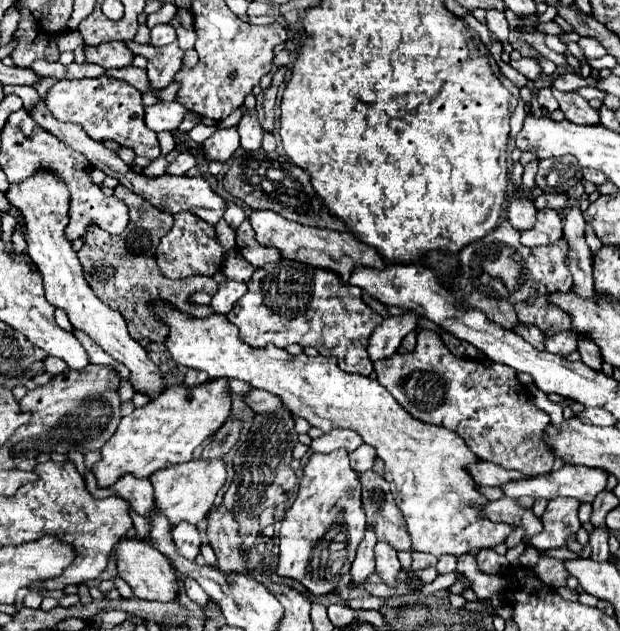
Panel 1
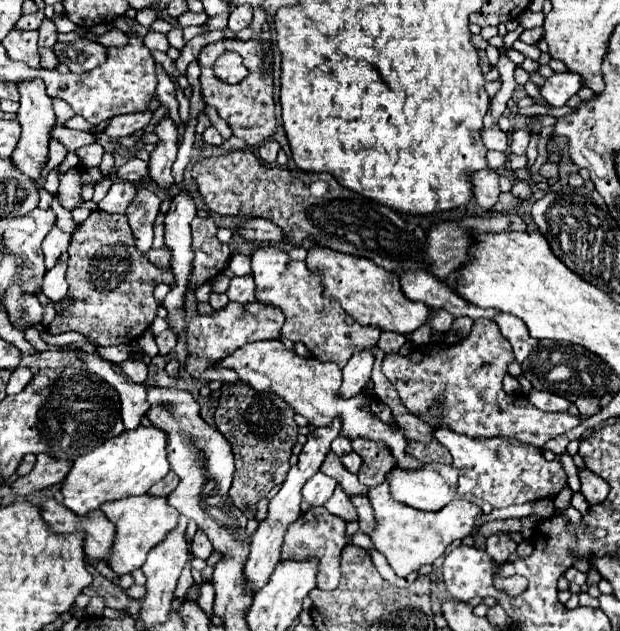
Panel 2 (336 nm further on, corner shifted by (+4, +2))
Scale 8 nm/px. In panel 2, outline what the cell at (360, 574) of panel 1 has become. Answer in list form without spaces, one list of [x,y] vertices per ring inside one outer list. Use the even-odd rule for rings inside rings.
[[[336,486],[334,496],[326,502],[326,510],[330,510],[332,514],[340,516],[346,522],[354,522],[358,518],[358,514],[354,512],[354,506],[352,506],[352,500],[344,494],[344,490],[340,486]]]

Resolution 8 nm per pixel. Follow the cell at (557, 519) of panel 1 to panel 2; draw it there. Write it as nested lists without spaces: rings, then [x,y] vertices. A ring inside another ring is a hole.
[[[494,534],[486,540],[486,552],[497,564],[503,564],[512,552],[516,552],[516,542],[510,534]]]

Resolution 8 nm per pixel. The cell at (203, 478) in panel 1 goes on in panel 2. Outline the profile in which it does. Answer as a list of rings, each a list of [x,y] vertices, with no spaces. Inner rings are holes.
[[[142,494],[142,496],[126,496],[122,500],[114,500],[114,502],[106,502],[102,504],[102,512],[108,516],[110,522],[116,524],[116,540],[114,540],[114,548],[110,552],[110,556],[106,558],[108,566],[118,574],[130,574],[136,568],[140,568],[146,560],[146,554],[158,546],[172,528],[178,526],[178,510],[174,510],[168,504],[166,496],[150,496],[150,494]]]

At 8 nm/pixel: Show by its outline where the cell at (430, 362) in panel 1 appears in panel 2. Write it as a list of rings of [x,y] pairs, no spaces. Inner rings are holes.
[[[476,320],[472,334],[458,344],[430,342],[416,346],[408,356],[386,354],[382,372],[410,414],[434,428],[446,426],[476,440],[504,436],[542,448],[548,440],[580,424],[578,416],[570,416],[568,412],[542,412],[526,396],[506,394],[502,390],[502,378],[508,374],[512,362],[514,352],[510,342],[498,332],[498,324],[494,320]]]

